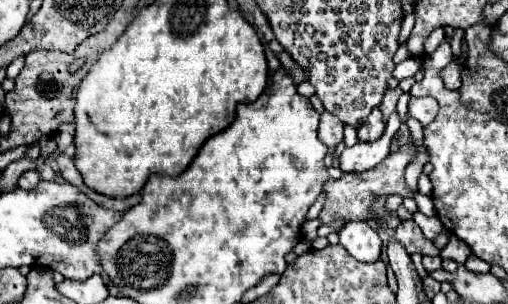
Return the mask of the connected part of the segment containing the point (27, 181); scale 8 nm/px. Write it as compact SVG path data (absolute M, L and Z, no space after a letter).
M29 170L29 172L21 174L21 178L19 178L19 188L23 188L23 190L33 190L33 188L37 188L39 182L41 182L39 172L37 172L37 170Z

